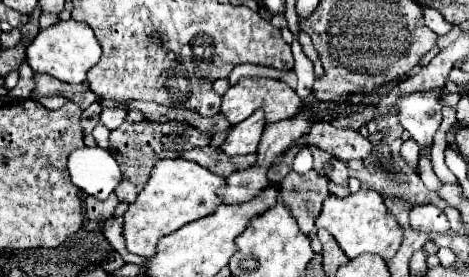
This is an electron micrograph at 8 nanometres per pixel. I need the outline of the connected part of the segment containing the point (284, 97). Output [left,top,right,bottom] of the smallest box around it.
[220,78,302,126]

